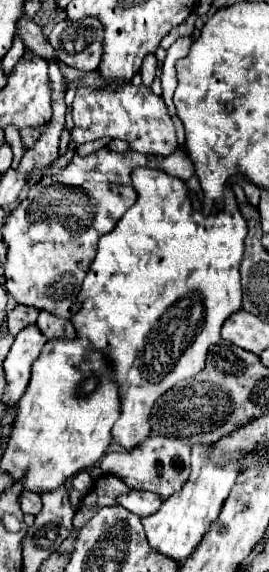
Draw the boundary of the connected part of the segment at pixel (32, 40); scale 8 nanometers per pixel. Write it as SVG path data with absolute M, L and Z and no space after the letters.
M22 17L20 25L18 25L18 33L22 35L26 47L34 49L36 55L40 55L46 61L56 61L56 53L54 53L48 37L44 35L40 25L36 25L34 21L28 21L26 17Z

